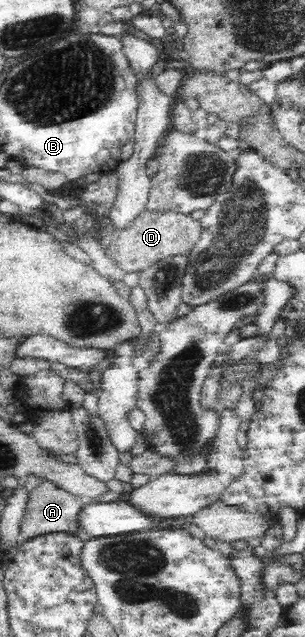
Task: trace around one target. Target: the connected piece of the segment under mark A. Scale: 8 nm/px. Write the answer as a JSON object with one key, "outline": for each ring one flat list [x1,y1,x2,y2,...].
{"outline":[[43,478,43,483,35,487,28,495,27,509,20,523,20,533,23,541,31,540,31,537,37,535,46,535,47,533,67,533,72,537,82,536,78,530,79,513,85,505,89,505,90,498,77,497,70,491,59,487,56,483]]}

